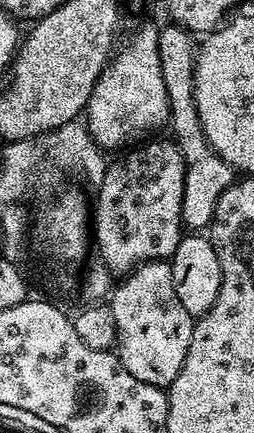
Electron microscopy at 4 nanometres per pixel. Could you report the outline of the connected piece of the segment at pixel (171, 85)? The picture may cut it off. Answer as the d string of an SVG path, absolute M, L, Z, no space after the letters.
M170 22L167 25L167 28L158 28L160 69L163 70L167 101L170 104L168 128L174 131L172 136L186 167L182 222L187 229L206 230L214 221L216 202L220 202L220 194L224 194L224 190L228 190L228 186L234 183L236 172L228 162L224 162L224 158L220 158L220 154L216 154L200 126L200 118L194 105L195 37L176 23Z

